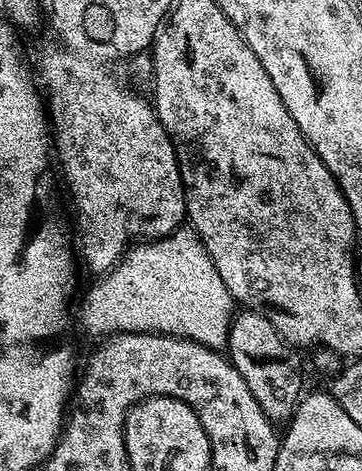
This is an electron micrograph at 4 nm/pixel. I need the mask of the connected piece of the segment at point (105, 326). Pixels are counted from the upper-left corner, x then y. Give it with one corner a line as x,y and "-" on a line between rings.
180,226
163,239
136,242
100,279
79,311
79,319
89,334
106,337
120,331
149,331
182,335
206,347
226,348
233,300
203,242
190,226

